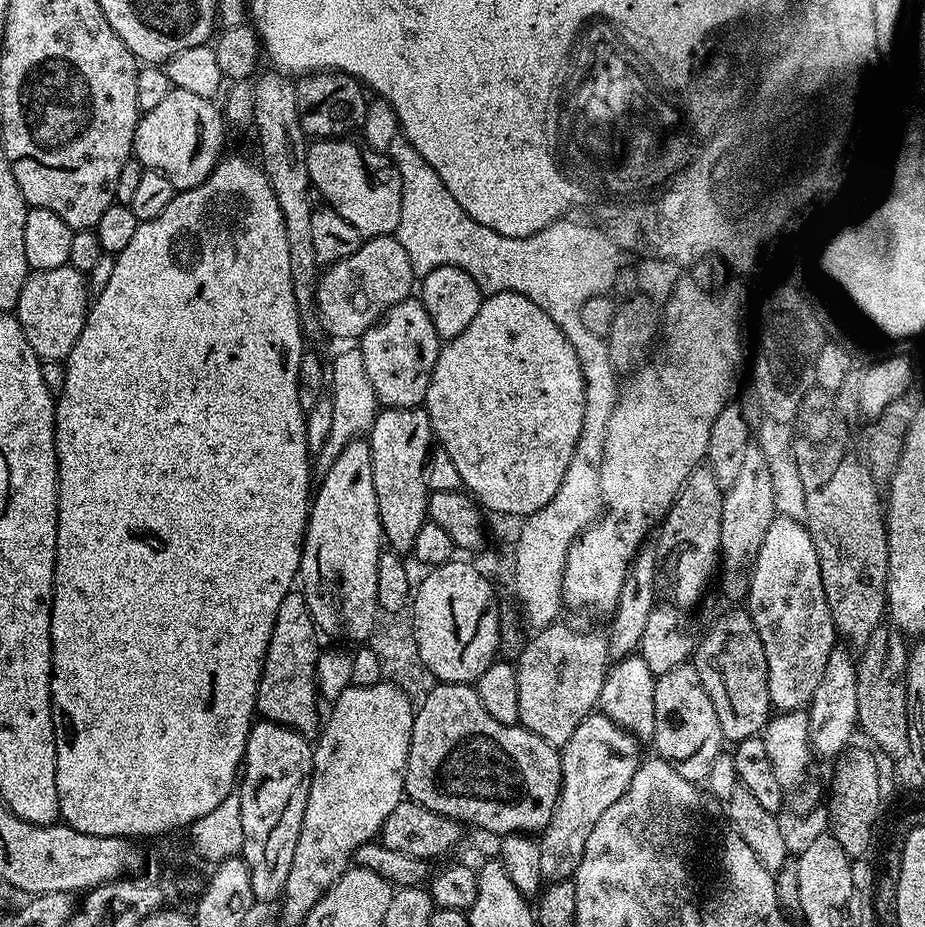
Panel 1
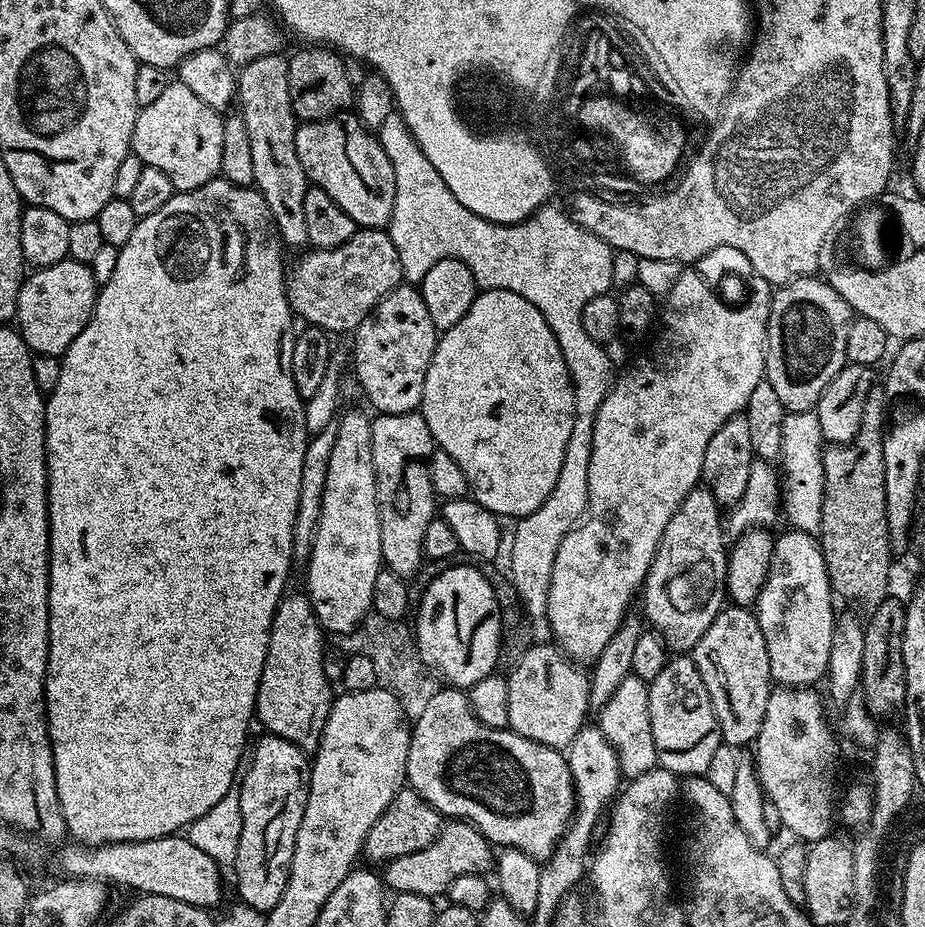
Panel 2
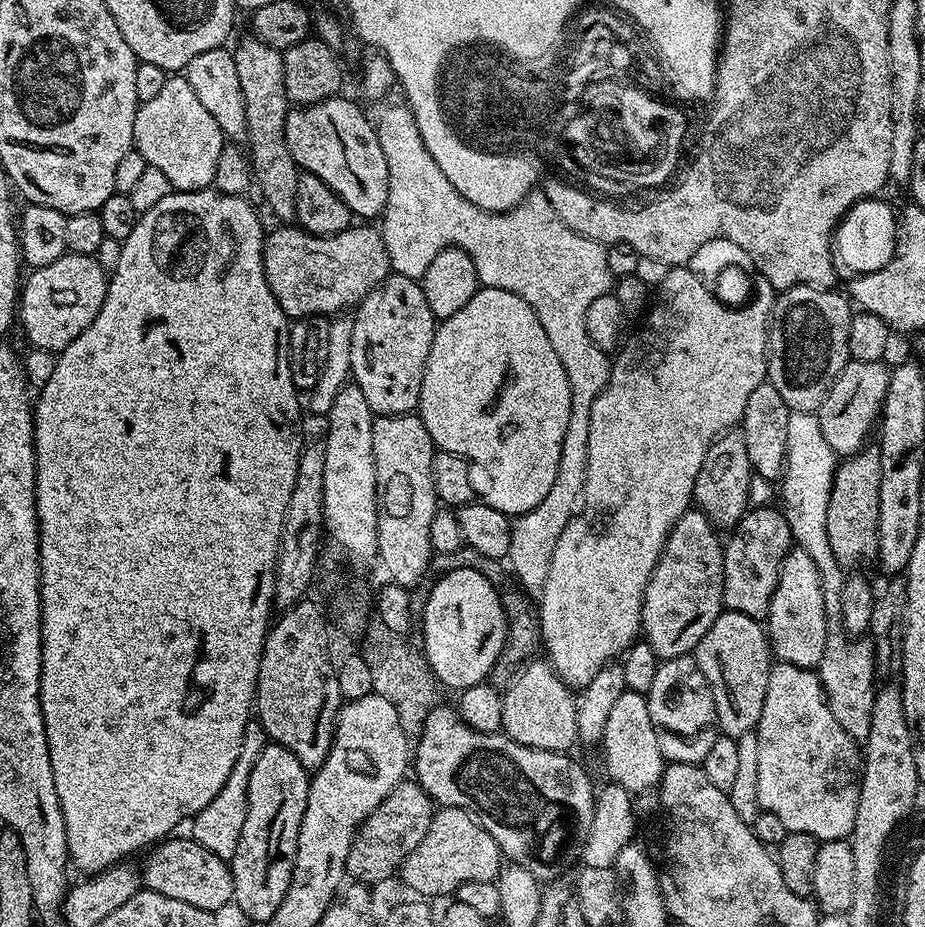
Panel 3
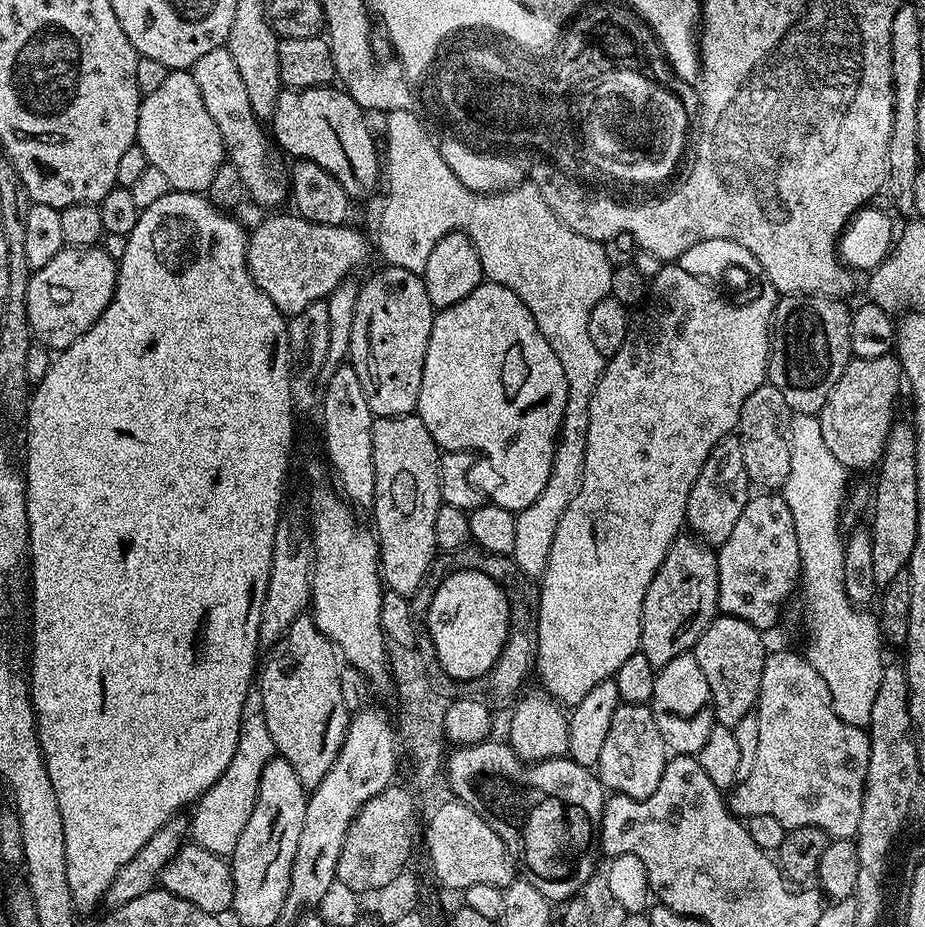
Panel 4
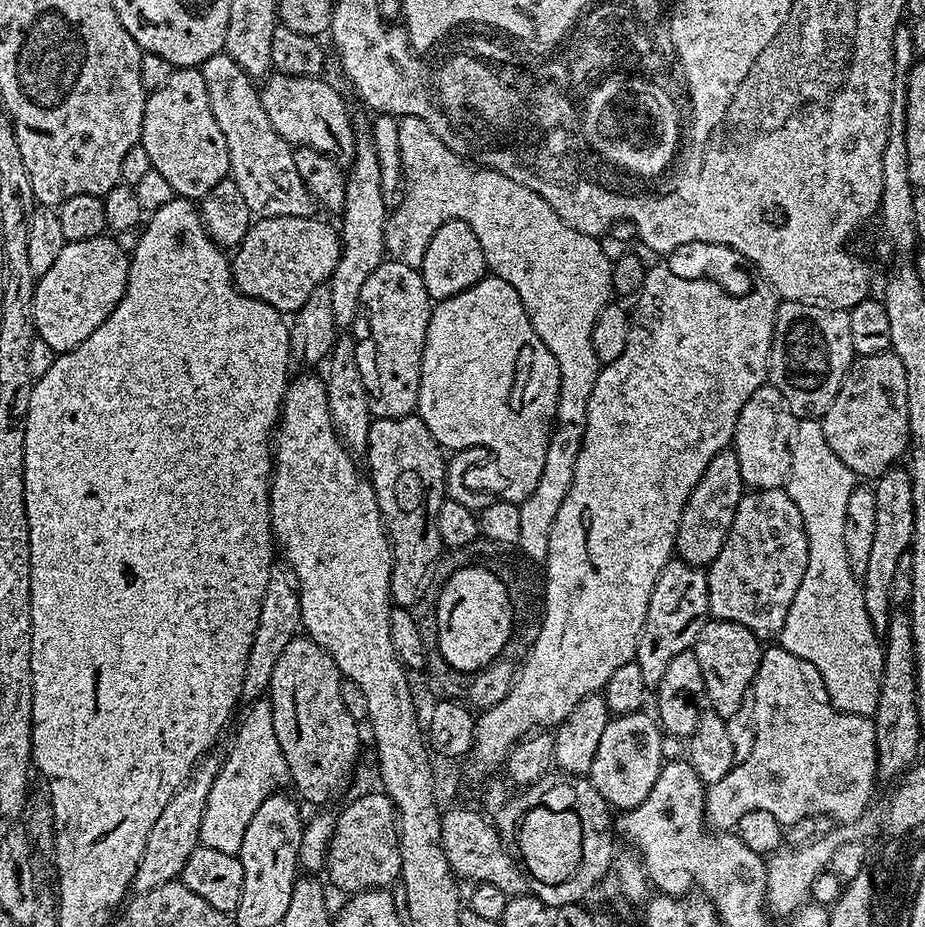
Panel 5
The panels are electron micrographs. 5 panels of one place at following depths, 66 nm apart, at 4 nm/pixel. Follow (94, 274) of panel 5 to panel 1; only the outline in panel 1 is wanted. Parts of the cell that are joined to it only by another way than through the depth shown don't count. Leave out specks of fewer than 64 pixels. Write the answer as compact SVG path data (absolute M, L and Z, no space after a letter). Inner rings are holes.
M66 263L54 270L32 272L22 286L22 294L18 294L14 315L22 326L22 334L26 334L26 342L30 342L41 361L64 362L70 350L74 350L78 334L82 334L89 307L90 293L85 273Z

